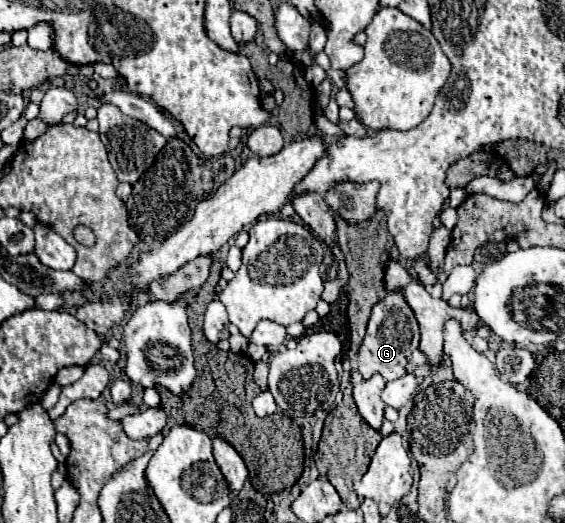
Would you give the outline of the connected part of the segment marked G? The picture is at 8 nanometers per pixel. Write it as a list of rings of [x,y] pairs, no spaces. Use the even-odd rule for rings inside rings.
[[[388,292],[384,300],[380,300],[372,308],[372,316],[368,322],[366,336],[362,340],[362,346],[358,350],[358,370],[364,380],[368,380],[374,374],[380,374],[386,382],[398,380],[406,374],[406,366],[412,358],[412,352],[418,348],[418,322],[406,304],[404,296],[400,292]]]

